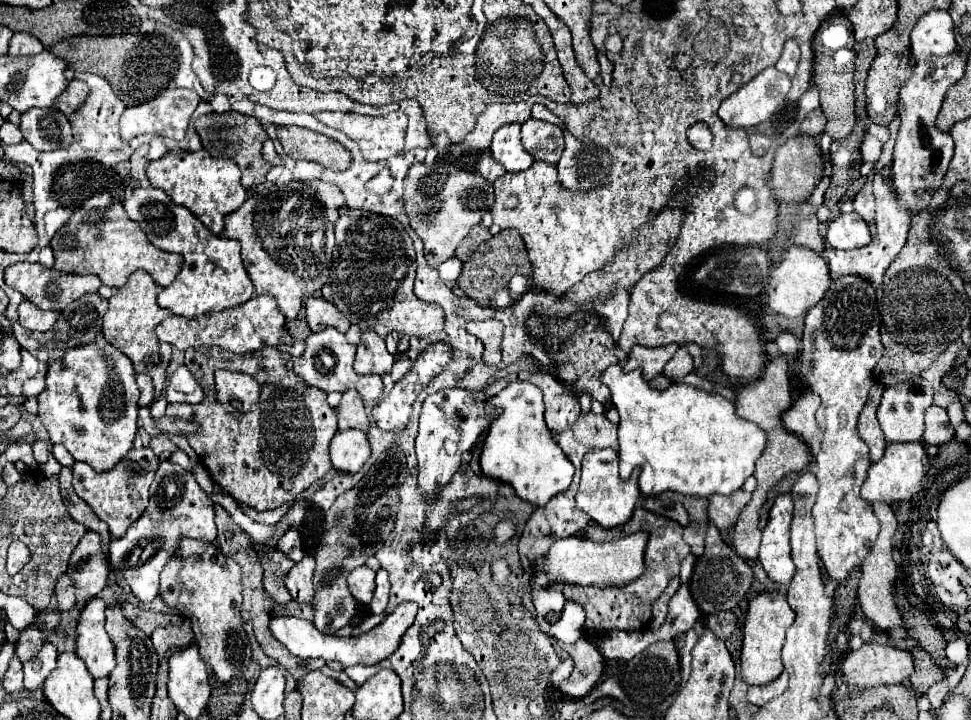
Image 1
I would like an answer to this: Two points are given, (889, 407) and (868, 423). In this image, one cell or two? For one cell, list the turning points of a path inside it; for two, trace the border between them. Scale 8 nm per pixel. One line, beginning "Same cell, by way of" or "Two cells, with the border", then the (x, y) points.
Two cells, with the border (887, 387), (885, 389), (885, 392), (883, 393), (877, 411), (878, 422), (882, 427), (882, 432), (886, 437), (887, 443)

